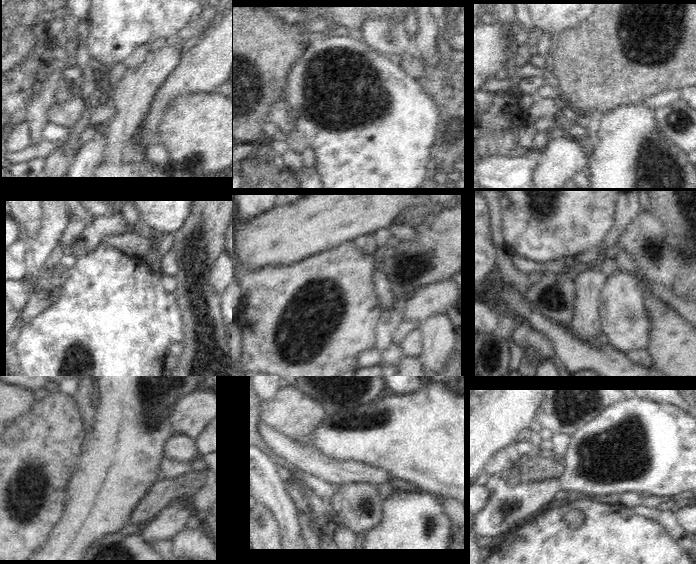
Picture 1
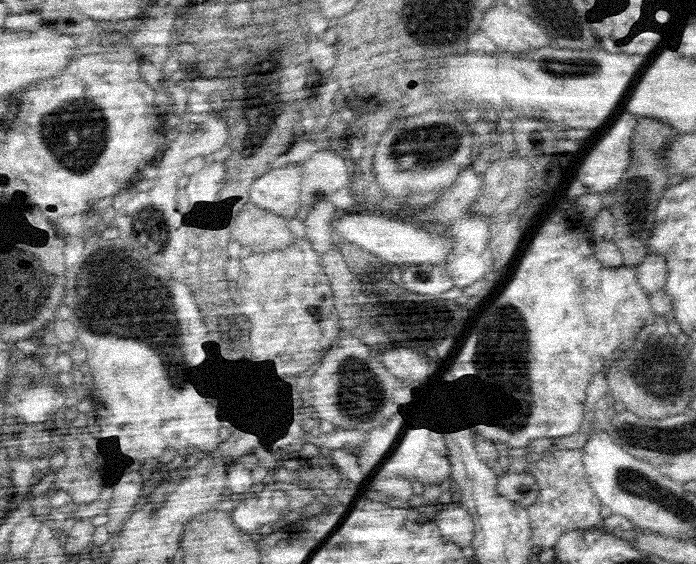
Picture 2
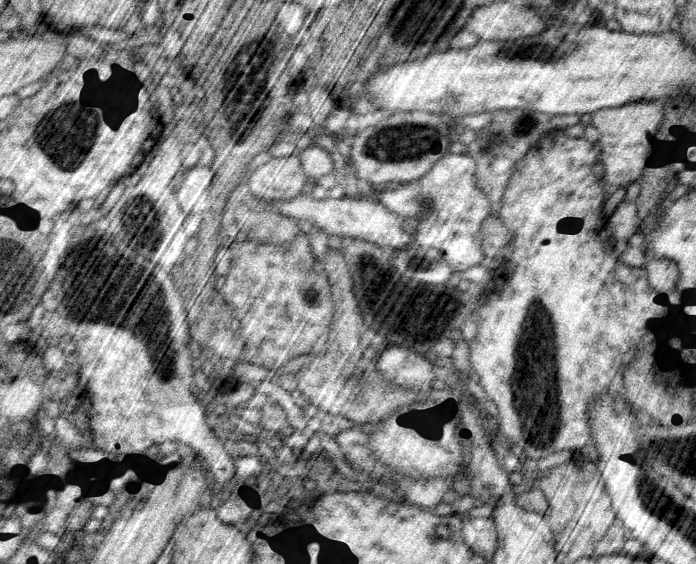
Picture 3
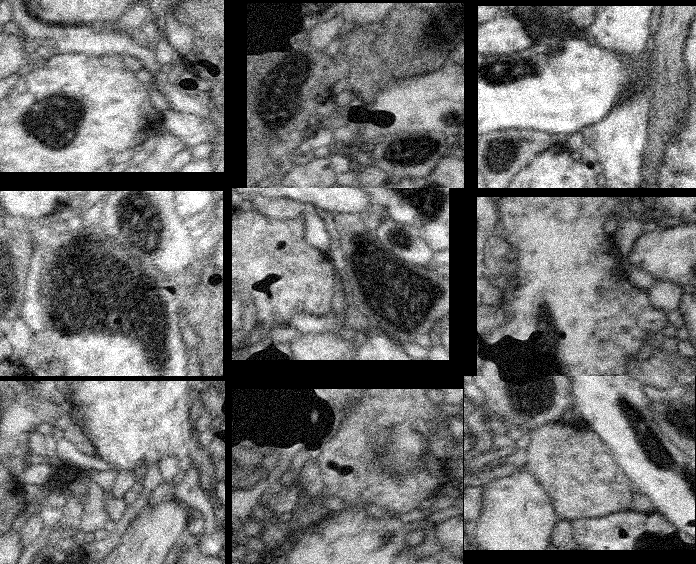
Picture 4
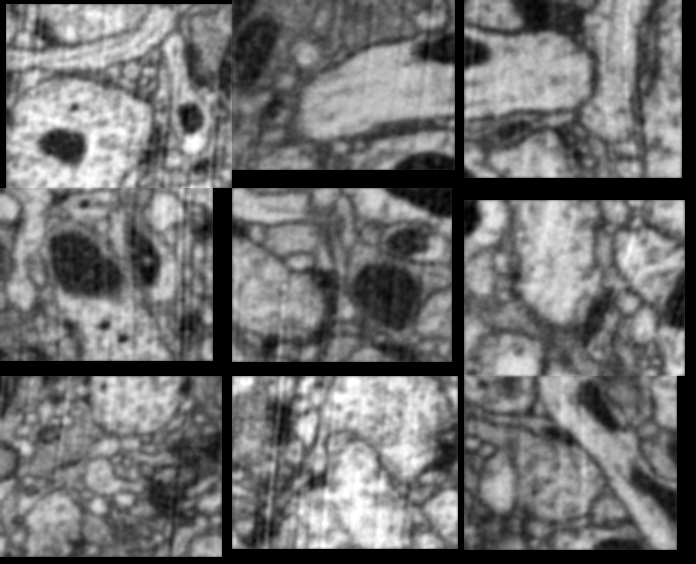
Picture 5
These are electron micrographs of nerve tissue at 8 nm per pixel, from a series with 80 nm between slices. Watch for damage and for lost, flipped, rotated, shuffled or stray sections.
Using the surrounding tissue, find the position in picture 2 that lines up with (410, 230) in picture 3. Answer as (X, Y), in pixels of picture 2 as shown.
(418, 247)

